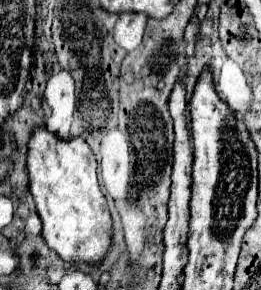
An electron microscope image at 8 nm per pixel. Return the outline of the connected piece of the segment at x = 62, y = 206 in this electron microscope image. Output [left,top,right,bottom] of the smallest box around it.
[28,127,112,265]

